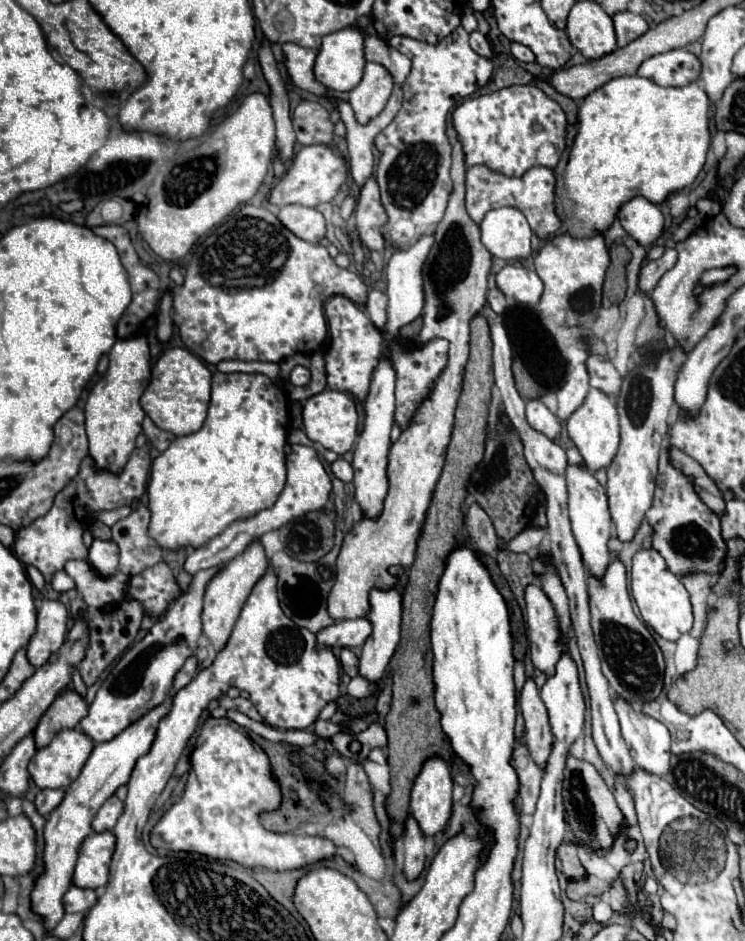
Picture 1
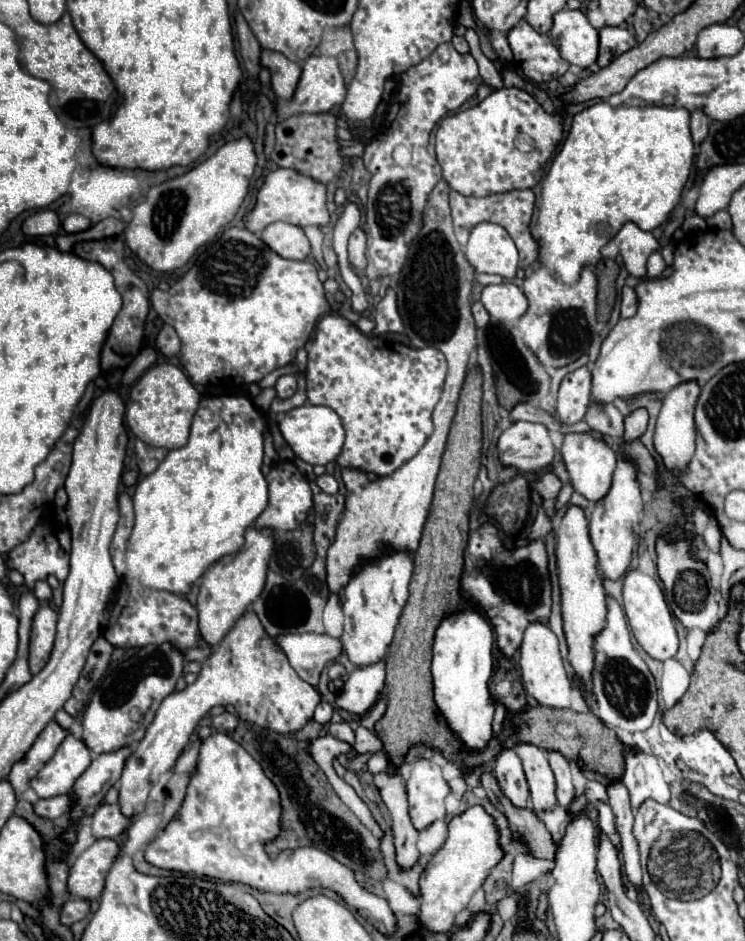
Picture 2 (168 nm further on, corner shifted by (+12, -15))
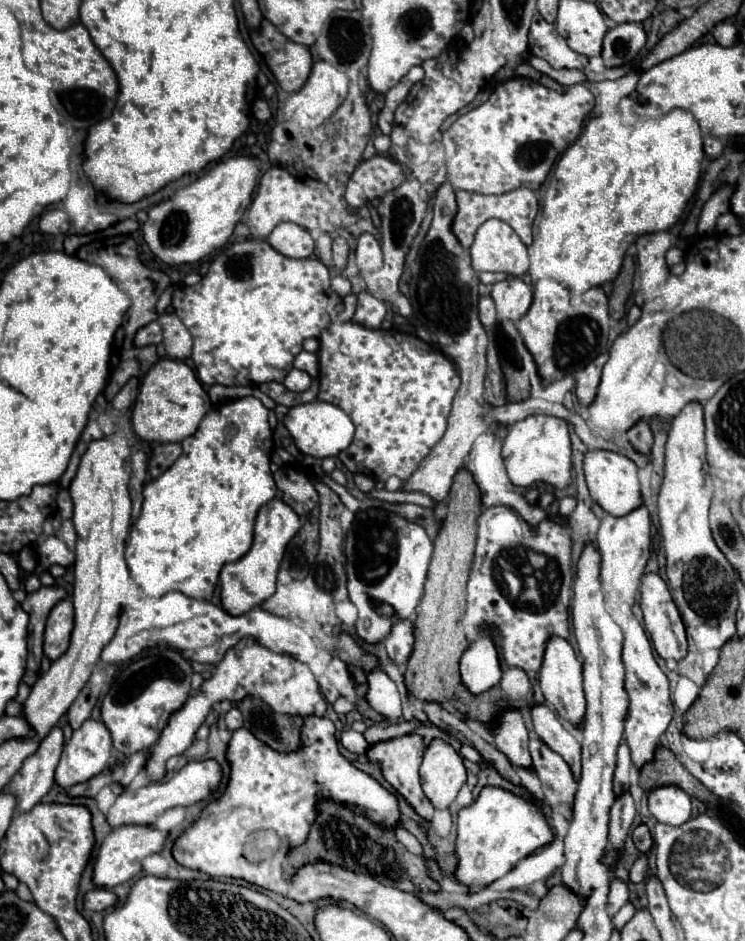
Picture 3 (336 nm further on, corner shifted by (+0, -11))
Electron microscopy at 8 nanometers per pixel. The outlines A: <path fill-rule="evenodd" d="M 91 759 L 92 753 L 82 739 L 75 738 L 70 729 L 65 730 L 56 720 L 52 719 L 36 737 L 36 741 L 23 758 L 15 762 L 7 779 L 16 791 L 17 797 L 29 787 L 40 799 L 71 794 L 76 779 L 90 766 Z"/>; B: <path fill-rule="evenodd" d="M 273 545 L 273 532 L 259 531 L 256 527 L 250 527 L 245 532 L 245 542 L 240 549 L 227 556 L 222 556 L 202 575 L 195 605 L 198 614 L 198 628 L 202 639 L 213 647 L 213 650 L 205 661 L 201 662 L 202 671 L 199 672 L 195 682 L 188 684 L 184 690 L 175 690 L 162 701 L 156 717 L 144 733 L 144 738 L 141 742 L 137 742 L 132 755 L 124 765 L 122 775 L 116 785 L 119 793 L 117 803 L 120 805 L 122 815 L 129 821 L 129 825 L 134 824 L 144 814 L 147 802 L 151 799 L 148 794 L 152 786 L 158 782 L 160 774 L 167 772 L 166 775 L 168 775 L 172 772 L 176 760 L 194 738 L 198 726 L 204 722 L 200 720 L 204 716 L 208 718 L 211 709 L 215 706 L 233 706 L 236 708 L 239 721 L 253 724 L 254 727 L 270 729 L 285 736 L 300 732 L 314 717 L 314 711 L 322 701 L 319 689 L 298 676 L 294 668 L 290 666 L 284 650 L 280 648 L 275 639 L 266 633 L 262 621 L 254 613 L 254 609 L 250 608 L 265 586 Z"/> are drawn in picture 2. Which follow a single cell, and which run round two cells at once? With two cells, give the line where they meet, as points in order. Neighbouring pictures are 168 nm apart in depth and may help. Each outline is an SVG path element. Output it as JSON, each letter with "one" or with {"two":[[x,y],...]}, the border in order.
{"A":{"two":[[70,732],[57,745],[54,753],[30,780],[29,786]]},"B":{"two":[[249,608],[233,623],[213,647]]}}

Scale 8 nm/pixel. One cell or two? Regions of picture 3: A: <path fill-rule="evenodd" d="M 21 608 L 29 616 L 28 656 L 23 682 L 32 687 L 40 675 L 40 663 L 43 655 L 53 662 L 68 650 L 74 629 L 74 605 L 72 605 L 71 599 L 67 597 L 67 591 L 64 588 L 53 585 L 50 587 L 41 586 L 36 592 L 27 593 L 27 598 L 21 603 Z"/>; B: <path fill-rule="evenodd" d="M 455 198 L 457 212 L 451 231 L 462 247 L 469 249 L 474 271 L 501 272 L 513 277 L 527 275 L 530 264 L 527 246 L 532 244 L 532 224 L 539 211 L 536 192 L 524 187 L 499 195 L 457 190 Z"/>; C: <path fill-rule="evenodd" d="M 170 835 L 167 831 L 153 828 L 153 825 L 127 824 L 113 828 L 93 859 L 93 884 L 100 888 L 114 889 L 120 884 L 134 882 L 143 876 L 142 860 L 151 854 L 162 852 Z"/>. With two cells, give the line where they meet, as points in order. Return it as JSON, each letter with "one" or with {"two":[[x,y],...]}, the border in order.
{"A":{"two":[[67,598],[60,599],[47,615],[42,636],[43,654]]},"B":{"two":[[526,247],[505,221],[490,218],[476,230],[469,248]]},"C":"one"}

